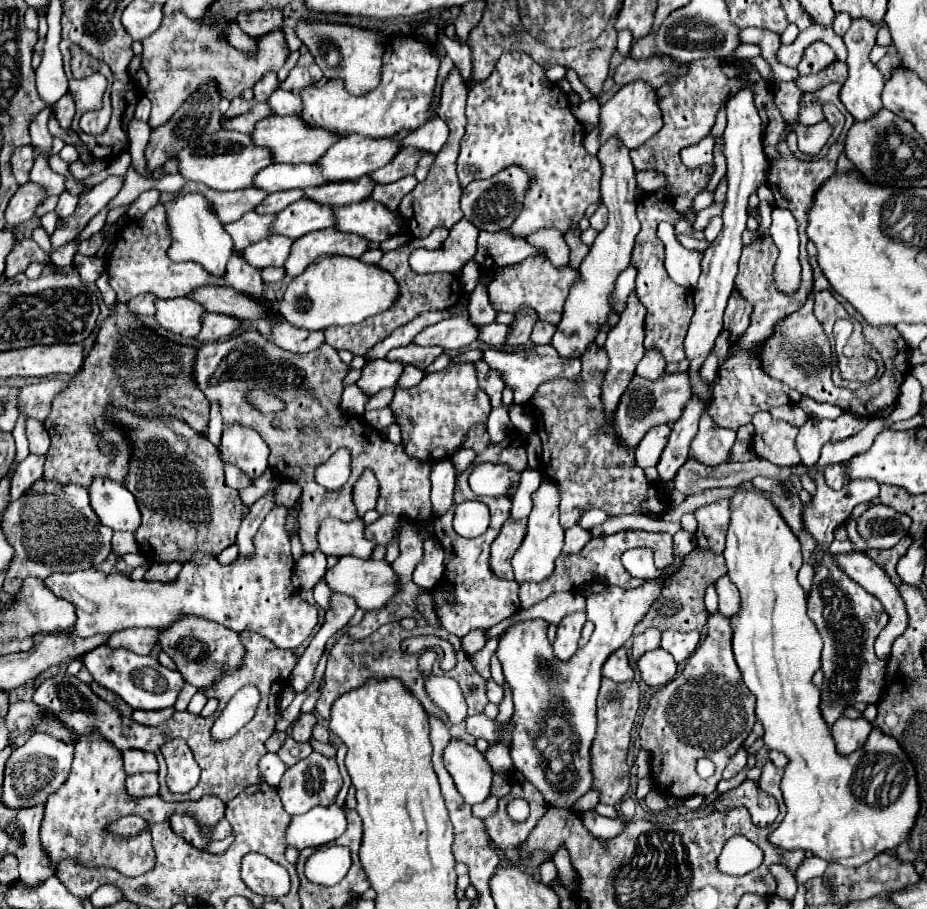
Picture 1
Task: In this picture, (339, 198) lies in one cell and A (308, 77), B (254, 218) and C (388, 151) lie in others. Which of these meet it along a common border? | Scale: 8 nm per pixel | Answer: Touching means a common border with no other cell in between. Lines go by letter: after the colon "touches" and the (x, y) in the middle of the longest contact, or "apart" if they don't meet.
A: apart
B: apart
C: touches (350, 179)

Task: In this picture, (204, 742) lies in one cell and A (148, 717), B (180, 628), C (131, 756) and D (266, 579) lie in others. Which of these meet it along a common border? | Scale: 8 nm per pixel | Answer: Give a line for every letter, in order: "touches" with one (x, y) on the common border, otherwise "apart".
A: touches (163, 722)
B: touches (235, 670)
C: touches (157, 761)
D: touches (272, 641)

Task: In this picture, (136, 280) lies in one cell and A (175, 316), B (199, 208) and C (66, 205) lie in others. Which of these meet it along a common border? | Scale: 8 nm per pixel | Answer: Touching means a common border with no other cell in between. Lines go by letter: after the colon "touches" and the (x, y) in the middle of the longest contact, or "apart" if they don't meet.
A: touches (173, 297)
B: touches (185, 260)
C: apart

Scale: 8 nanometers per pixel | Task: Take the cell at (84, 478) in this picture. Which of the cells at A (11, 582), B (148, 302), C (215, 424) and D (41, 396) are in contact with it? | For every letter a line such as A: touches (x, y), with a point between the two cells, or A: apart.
A: touches (63, 484)
B: touches (131, 310)
C: touches (209, 418)
D: touches (53, 398)

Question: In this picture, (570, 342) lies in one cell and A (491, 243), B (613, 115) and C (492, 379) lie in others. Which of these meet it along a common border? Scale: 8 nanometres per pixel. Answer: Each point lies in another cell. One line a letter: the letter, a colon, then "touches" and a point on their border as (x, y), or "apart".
A: apart
B: touches (618, 140)
C: apart

